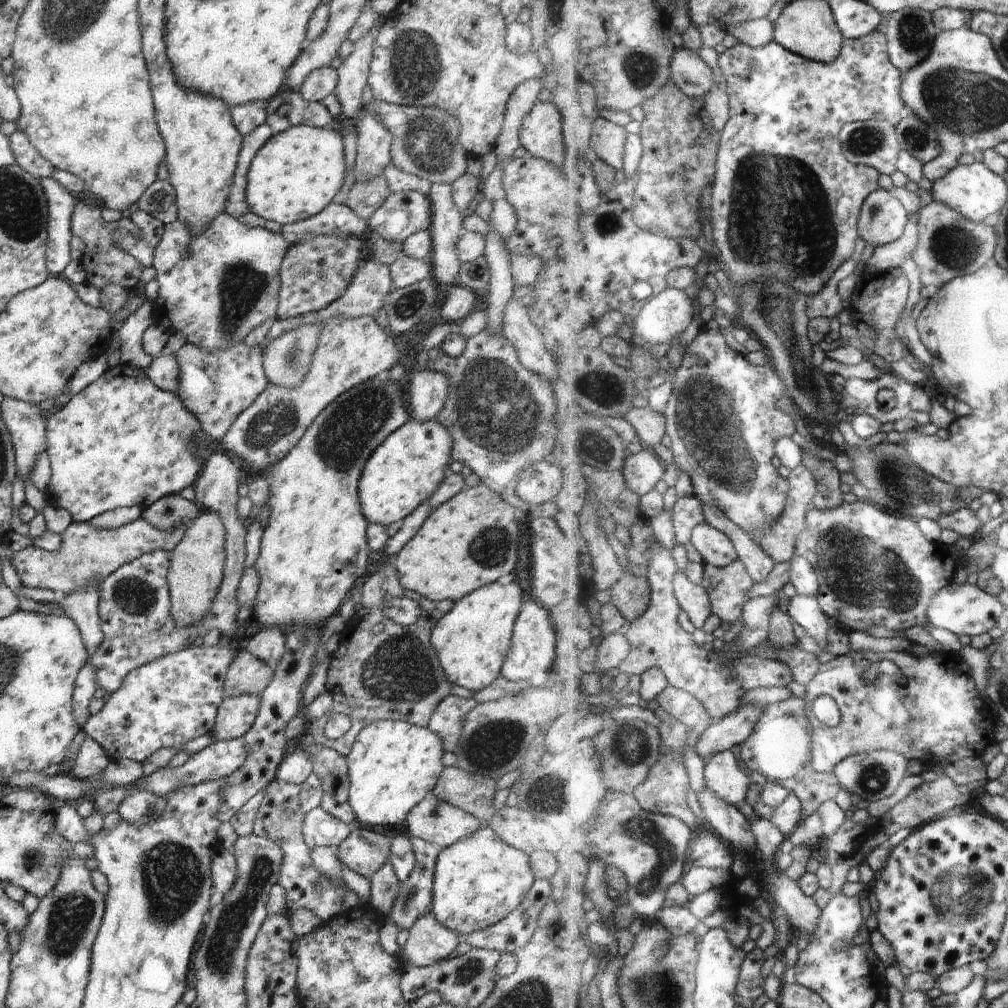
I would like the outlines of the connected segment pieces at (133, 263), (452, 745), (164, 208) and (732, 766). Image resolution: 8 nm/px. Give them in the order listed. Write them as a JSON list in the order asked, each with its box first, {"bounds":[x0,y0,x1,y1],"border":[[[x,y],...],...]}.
[{"bounds":[71,202,144,292],"border":[[[84,202],[75,204],[71,229],[73,236],[83,240],[85,244],[84,254],[79,261],[87,274],[86,284],[98,290],[106,285],[115,284],[132,292],[135,286],[140,283],[140,276],[144,267],[138,262],[136,257],[128,254],[111,241],[111,234],[116,229],[126,229],[132,234],[132,228],[134,227],[135,224],[130,218],[120,217],[117,221],[109,222],[101,214],[101,209],[98,206],[92,206]]]},{"bounds":[428,695,477,752],"border":[[[448,695],[430,717],[428,728],[443,740],[443,750],[453,752],[459,745],[463,730],[463,718],[477,705],[474,698]]]},{"bounds":[136,179,177,224],"border":[[[156,179],[138,200],[136,209],[143,210],[164,224],[177,220],[175,188],[165,179]]]},{"bounds":[706,750,752,804],"border":[[[726,750],[716,754],[706,768],[706,784],[726,800],[728,804],[740,804],[746,800],[752,778],[746,774],[748,770],[740,768],[738,756],[734,750]]]}]

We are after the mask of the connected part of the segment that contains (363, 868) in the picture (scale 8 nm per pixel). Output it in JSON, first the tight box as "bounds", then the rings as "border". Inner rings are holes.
{"bounds":[338,825,390,879],"border":[[[354,825],[348,838],[339,844],[338,860],[369,879],[388,862],[389,847],[390,838]]]}

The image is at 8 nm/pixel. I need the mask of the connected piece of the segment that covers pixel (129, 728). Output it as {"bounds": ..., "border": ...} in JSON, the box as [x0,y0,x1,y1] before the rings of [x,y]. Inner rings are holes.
{"bounds":[82,641,238,763],"border":[[[234,641],[226,646],[205,647],[201,643],[188,645],[184,650],[158,657],[145,665],[134,667],[122,680],[121,685],[104,703],[102,710],[90,716],[82,730],[106,751],[111,761],[128,759],[143,763],[161,748],[181,747],[192,739],[210,733],[220,704],[226,698],[225,676],[238,648]]]}

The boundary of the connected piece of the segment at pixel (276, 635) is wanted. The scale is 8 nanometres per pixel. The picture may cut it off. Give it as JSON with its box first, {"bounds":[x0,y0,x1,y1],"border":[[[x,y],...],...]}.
{"bounds":[245,627,286,670],"border":[[[266,627],[248,640],[245,649],[275,670],[286,650],[285,630],[278,627]]]}

